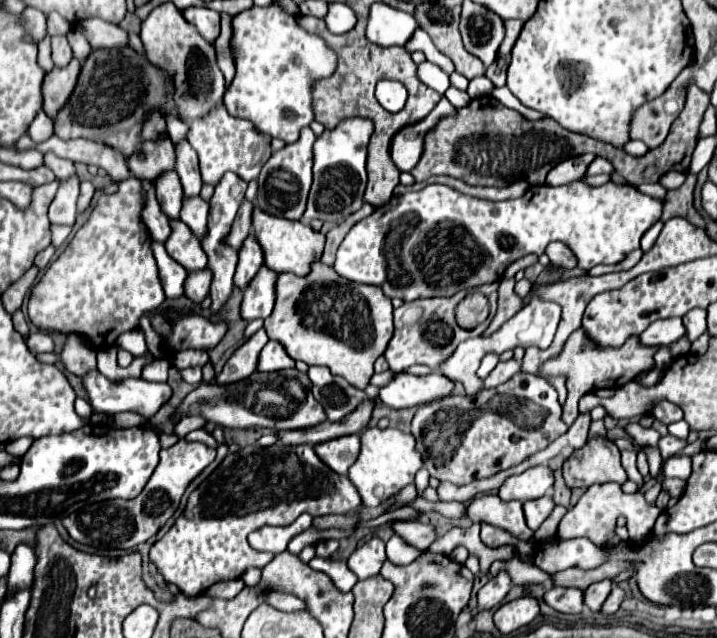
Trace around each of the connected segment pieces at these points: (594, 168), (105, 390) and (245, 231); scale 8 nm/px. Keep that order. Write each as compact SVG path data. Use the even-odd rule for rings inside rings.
M594 158L592 164L588 166L588 176L594 176L594 174L612 174L612 166L608 160L604 158Z
M94 372L94 374L86 376L84 386L88 390L90 404L92 404L94 412L104 412L108 416L112 416L116 412L136 412L136 414L140 414L144 418L152 418L160 410L160 406L164 402L168 402L168 398L172 394L168 384L148 382L148 380L142 380L142 378L128 378L128 380L122 380L118 384L112 384L100 372Z
M244 200L240 210L238 210L238 214L236 214L232 232L226 238L226 242L232 248L236 248L236 250L242 246L242 240L250 234L250 228L252 228L252 210L254 210L254 204L250 200Z

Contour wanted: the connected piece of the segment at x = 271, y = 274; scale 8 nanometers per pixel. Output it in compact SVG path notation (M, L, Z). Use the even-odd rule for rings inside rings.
M266 266L258 270L258 274L250 280L250 284L244 290L242 318L254 320L270 316L276 300L276 278L278 274Z

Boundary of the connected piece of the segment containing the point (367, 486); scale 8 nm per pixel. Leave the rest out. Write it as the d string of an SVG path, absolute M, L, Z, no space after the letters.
M368 426L360 432L360 454L356 462L348 470L350 482L356 486L358 494L362 496L364 506L378 506L386 496L392 496L406 484L414 482L414 474L422 468L422 454L414 448L416 440L410 432L400 428L378 428Z

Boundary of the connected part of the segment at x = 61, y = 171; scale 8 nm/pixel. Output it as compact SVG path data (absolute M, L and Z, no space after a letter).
M46 152L46 154L44 154L44 166L48 166L48 168L56 174L58 180L64 180L64 178L76 174L74 164L72 164L70 160L62 160L62 158L58 158L54 152Z

